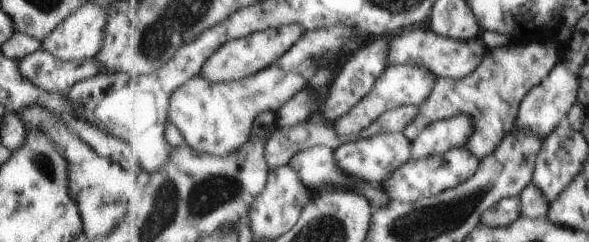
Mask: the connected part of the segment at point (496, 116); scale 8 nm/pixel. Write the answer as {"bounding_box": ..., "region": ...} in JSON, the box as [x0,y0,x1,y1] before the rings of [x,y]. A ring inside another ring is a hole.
{"bounding_box":[403,39,559,161],"region":[[[547,39],[544,43],[489,49],[482,64],[472,74],[461,79],[437,78],[431,96],[420,106],[419,116],[403,133],[413,142],[433,122],[462,113],[469,114],[473,118],[475,131],[468,141],[468,150],[480,161],[490,157],[502,144],[504,137],[516,130],[519,108],[524,97],[555,69],[559,62],[559,46],[555,40]]]}

